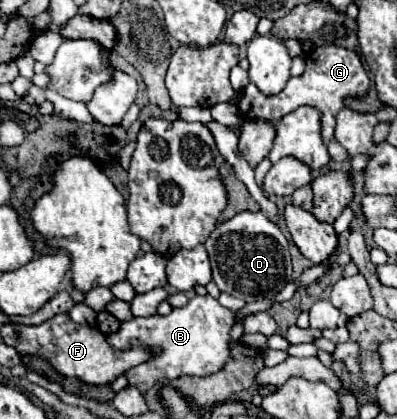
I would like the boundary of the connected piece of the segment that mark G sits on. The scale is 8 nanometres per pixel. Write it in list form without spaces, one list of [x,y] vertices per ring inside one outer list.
[[[319,46],[313,48],[307,56],[305,56],[307,68],[301,76],[297,78],[289,78],[287,86],[279,92],[279,94],[271,94],[265,96],[255,84],[247,84],[243,94],[241,94],[241,102],[239,102],[239,110],[245,118],[265,118],[265,120],[273,120],[277,122],[281,116],[297,110],[299,106],[315,106],[323,112],[323,140],[329,148],[331,160],[335,162],[343,162],[349,158],[347,150],[335,140],[335,120],[337,120],[337,112],[341,108],[345,108],[345,98],[355,98],[355,100],[363,100],[369,94],[369,76],[361,64],[361,58],[343,48],[343,46]]]

